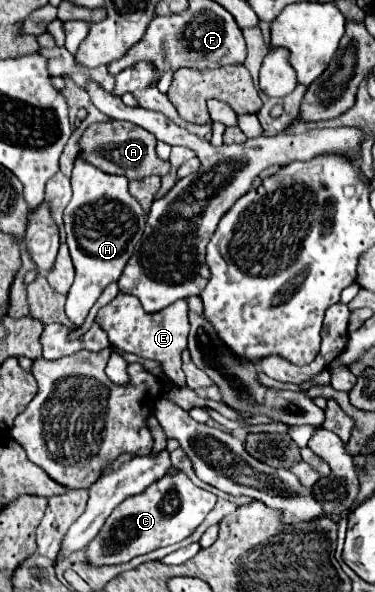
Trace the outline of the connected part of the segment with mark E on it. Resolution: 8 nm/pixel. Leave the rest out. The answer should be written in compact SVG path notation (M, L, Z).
M118 294L108 306L100 308L98 312L98 322L106 330L108 340L112 346L138 354L142 358L152 358L158 360L166 372L166 376L176 384L176 386L186 386L186 378L182 372L182 352L188 346L188 332L190 332L190 320L188 320L188 302L178 300L164 308L162 312L148 314L144 312L140 300L132 298L130 294Z

